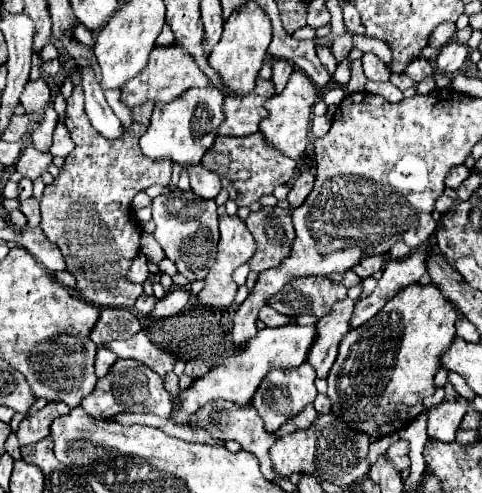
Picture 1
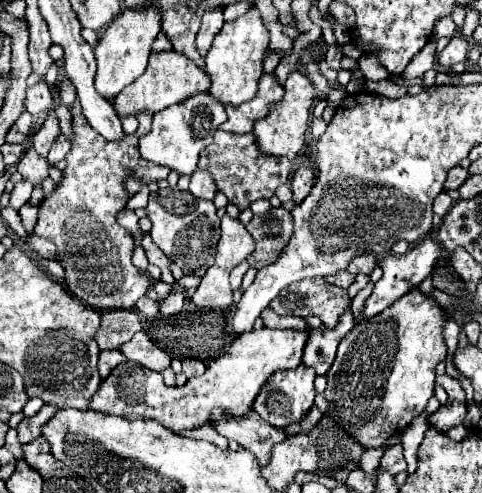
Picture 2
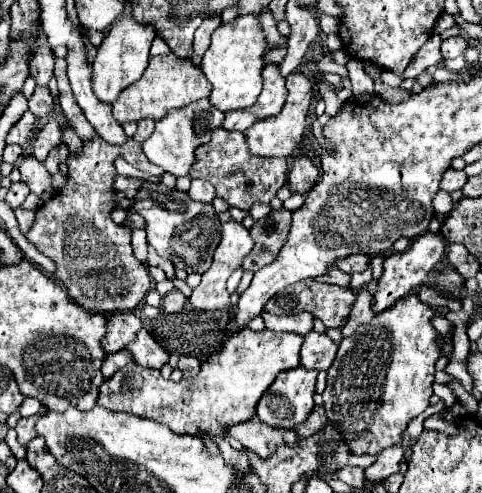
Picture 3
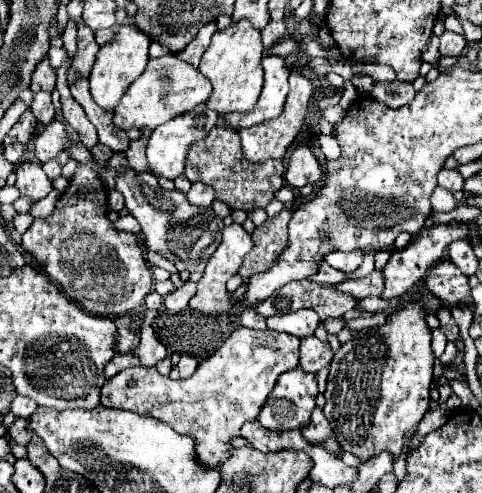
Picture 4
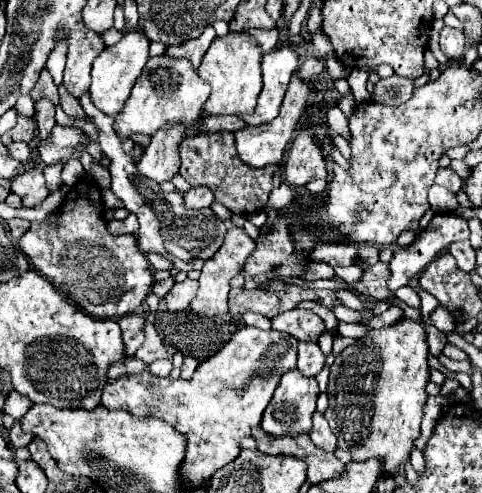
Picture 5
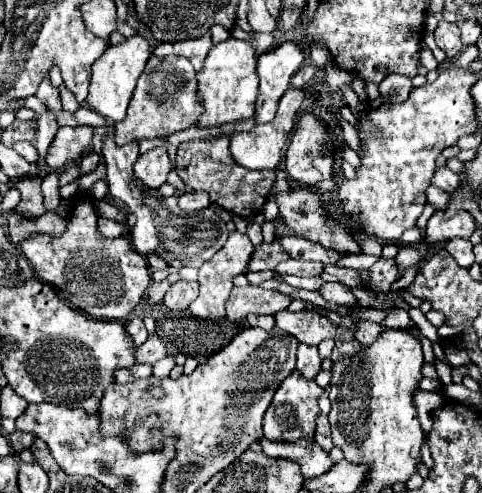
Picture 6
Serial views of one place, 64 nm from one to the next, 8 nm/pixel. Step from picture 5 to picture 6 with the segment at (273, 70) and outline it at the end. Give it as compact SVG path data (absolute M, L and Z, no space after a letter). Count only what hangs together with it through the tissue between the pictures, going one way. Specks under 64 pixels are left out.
M284 42L258 58L260 94L256 100L256 124L266 124L276 116L280 96L284 96L290 78L300 70L302 62L304 54L294 42Z

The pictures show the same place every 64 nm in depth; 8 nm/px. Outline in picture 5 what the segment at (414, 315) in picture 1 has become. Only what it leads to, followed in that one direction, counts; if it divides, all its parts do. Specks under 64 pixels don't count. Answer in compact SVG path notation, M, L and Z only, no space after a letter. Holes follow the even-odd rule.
M406 316L392 326L370 330L356 344L344 348L330 366L328 408L324 412L338 438L338 448L348 448L354 460L382 456L384 474L396 476L396 470L410 460L414 440L420 436L428 382L426 330ZM300 342L298 346L298 370L304 376L316 376L326 364L326 356L322 354L318 344Z

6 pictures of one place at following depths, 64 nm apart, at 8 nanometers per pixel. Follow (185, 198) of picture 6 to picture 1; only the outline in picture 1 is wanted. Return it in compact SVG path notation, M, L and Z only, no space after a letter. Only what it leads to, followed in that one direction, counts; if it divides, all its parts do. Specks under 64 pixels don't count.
M202 164L196 166L188 166L188 176L190 176L190 186L192 192L196 192L200 198L216 198L218 192L222 190L220 184L220 176L208 168L204 168Z

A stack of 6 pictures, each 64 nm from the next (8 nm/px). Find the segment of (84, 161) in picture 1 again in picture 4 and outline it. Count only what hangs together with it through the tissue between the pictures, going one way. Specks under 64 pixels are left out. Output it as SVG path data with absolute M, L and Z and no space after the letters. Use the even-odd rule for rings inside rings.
M142 132L142 136L138 140L130 140L130 146L128 146L128 152L126 152L126 160L128 164L138 170L138 172L148 172L148 162L146 162L146 154L144 154L144 148L148 144L148 136L152 132ZM98 142L94 148L88 148L88 152L92 154L94 164L78 164L68 188L56 200L54 212L46 218L34 220L34 224L22 234L22 246L26 252L34 254L36 260L44 262L44 272L72 302L76 302L90 314L112 318L138 310L142 306L146 294L152 290L152 270L144 260L144 250L136 244L136 234L120 232L108 220L108 194L100 172L108 166L112 150L104 148L104 144Z

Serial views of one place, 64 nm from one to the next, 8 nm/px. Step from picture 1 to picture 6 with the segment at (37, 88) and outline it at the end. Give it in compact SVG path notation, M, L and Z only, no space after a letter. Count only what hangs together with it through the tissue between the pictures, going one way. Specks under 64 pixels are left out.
M48 110L46 114L42 114L42 116L36 118L36 124L38 124L36 148L38 148L38 152L40 152L40 158L44 158L46 152L48 152L48 146L50 146L50 142L52 142L52 138L54 138L54 134L56 134L56 130L58 130L58 122L56 122L54 112Z

